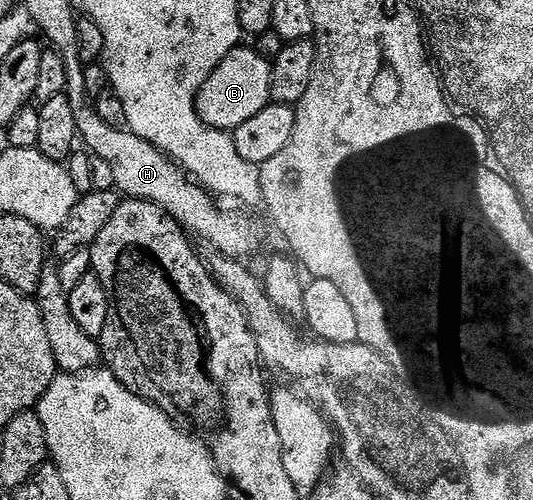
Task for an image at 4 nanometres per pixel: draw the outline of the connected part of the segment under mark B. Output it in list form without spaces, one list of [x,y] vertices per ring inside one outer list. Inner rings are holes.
[[[238,47],[214,67],[210,79],[202,83],[202,87],[196,96],[196,110],[206,123],[215,129],[225,131],[235,131],[246,123],[246,119],[251,119],[253,115],[258,115],[262,107],[266,107],[272,101],[272,63],[269,58],[257,53],[255,48]]]

